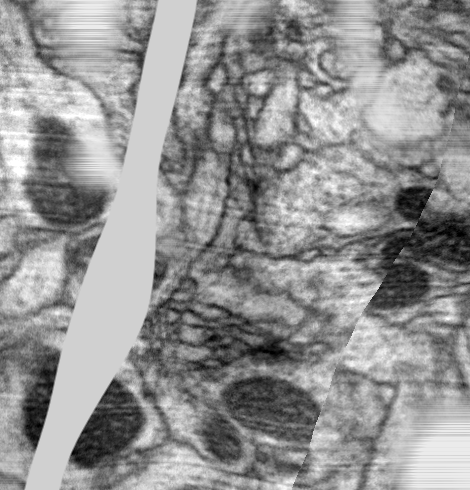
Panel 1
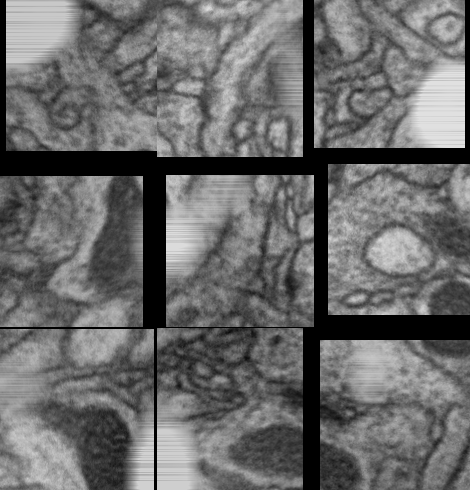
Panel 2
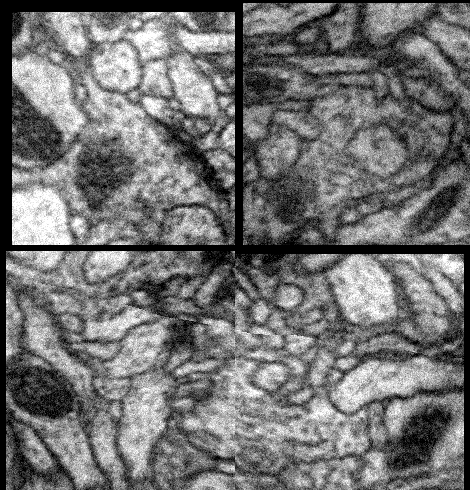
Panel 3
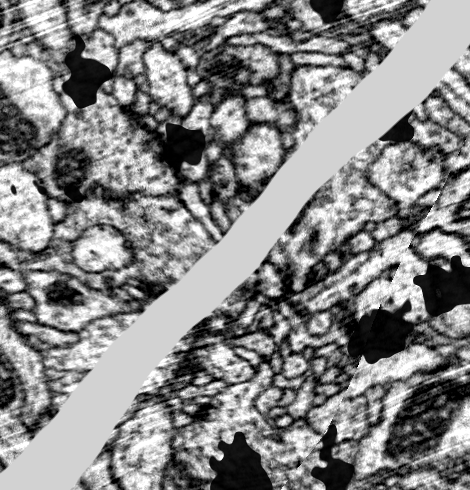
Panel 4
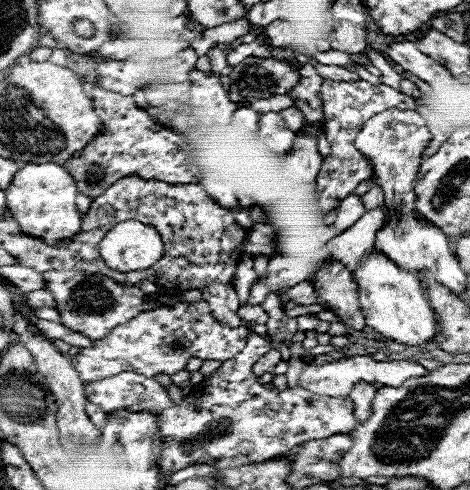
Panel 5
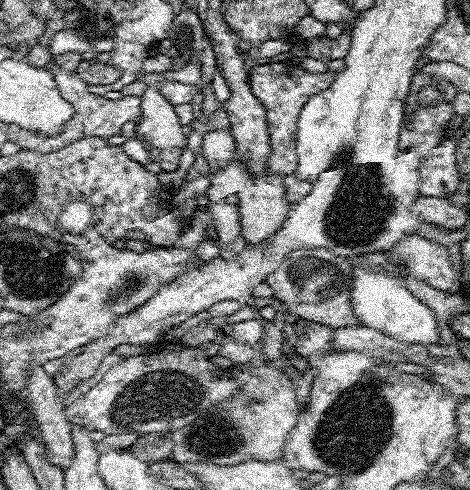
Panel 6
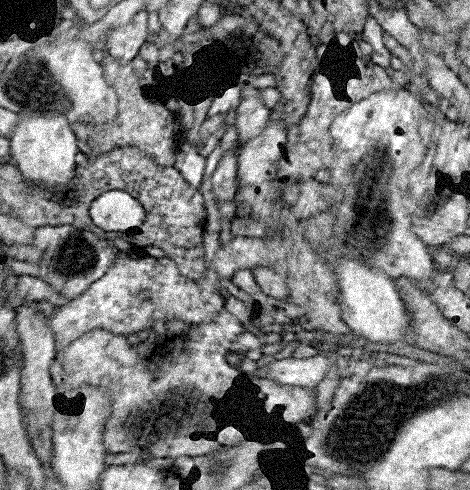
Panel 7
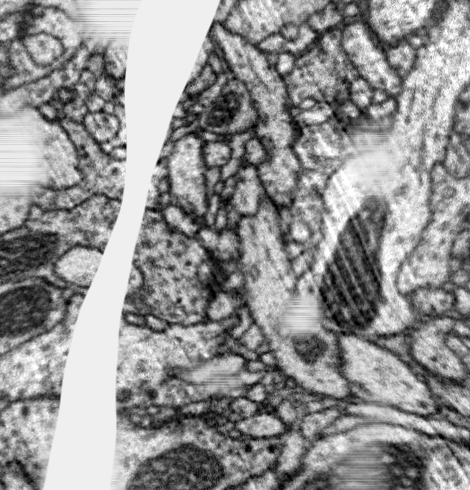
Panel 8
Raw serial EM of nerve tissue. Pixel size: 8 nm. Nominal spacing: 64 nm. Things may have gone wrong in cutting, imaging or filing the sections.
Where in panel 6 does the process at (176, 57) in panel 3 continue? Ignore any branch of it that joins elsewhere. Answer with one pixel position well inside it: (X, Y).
(159, 126)

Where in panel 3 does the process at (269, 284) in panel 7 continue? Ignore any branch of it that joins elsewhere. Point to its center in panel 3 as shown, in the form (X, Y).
(290, 296)

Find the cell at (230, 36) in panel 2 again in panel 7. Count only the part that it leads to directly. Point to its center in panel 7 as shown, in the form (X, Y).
(306, 10)

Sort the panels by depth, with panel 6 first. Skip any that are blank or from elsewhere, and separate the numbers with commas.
6, 1, 8, 2, 7, 5, 4, 3

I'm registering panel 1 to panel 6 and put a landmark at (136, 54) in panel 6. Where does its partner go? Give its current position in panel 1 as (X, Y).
(310, 38)

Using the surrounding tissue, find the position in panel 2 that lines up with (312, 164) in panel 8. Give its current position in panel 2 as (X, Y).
(187, 133)

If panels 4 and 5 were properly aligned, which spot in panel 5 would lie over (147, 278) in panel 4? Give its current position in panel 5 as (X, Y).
(168, 275)

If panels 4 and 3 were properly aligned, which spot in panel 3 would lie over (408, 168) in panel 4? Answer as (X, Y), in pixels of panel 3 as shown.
(380, 146)

